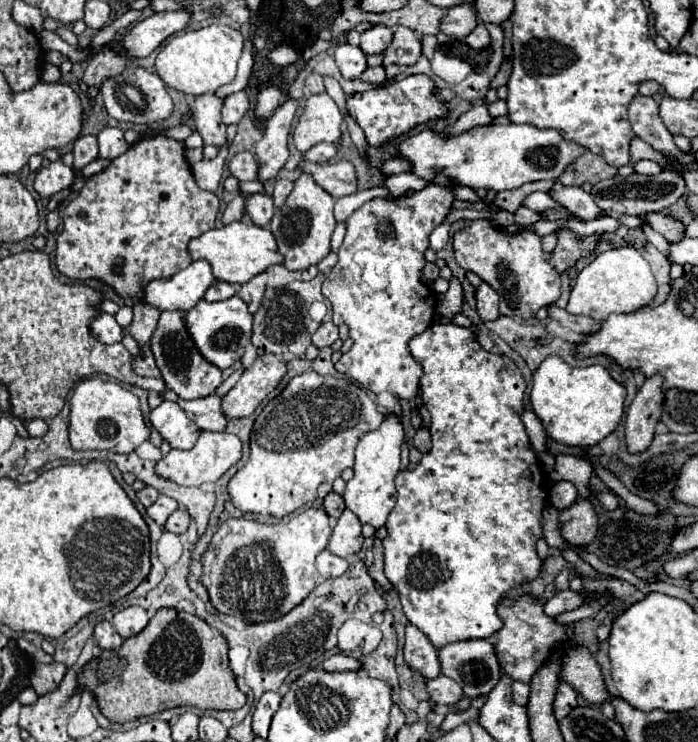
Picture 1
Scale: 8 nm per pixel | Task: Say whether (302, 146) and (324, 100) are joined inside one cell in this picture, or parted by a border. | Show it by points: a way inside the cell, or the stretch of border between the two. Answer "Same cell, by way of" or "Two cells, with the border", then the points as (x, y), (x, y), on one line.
Same cell, by way of (324, 128)

